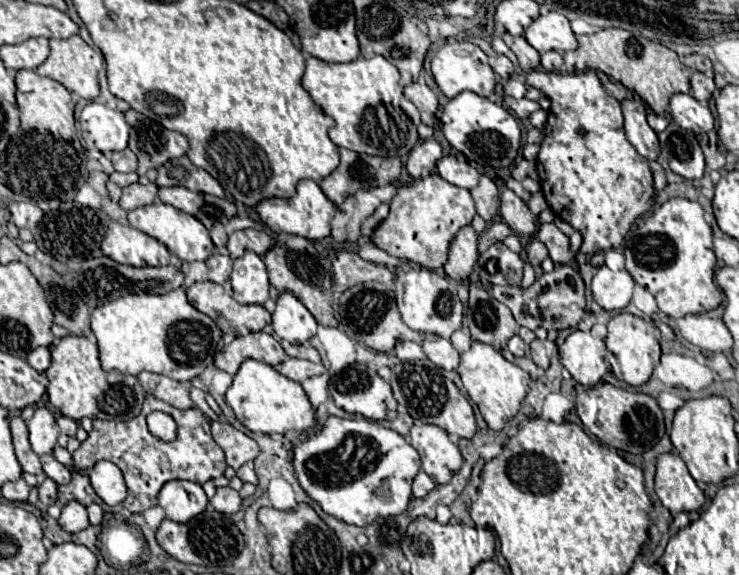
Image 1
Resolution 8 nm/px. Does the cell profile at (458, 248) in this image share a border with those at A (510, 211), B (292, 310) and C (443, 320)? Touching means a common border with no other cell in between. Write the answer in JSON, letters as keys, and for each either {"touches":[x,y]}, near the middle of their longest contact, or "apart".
{"A":"apart","B":"apart","C":{"touches":[448,278]}}

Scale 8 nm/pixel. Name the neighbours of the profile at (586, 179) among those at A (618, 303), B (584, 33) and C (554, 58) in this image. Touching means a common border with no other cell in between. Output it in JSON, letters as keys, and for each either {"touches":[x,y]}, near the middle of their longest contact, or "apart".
{"A":{"touches":[613,247]},"B":{"touches":[586,70]},"C":{"touches":[549,71]}}

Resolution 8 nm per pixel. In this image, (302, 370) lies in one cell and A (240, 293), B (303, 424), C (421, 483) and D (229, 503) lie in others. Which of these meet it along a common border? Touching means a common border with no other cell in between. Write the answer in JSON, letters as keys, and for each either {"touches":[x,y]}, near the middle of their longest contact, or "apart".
{"A":"apart","B":{"touches":[288,376]},"C":"apart","D":"apart"}

